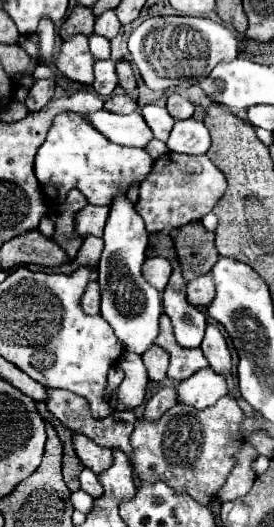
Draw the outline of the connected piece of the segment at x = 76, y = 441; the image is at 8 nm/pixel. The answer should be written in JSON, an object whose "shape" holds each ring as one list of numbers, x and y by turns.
{"shape":[[73,434,73,446,75,446,79,460,87,468,91,468,95,474,101,474,103,470,107,470,113,464,113,452,109,448,95,444,93,440,89,440,83,434]]}

